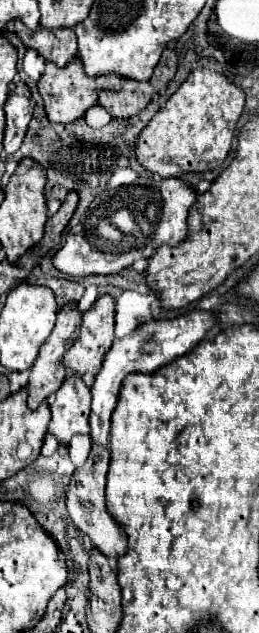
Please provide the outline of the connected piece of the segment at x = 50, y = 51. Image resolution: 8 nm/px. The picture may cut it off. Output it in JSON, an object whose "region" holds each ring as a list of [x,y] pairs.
{"region":[[[26,28],[16,30],[20,40],[26,48],[36,50],[44,56],[46,62],[54,62],[56,66],[64,68],[76,56],[76,40],[72,28],[58,28],[58,32],[46,32],[46,28],[38,28],[38,32],[28,34]]]}

